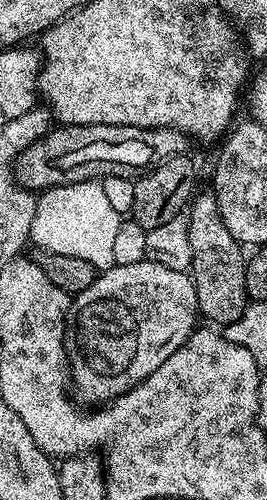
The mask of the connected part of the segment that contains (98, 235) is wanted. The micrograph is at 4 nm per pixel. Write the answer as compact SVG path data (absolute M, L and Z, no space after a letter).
M100 181L72 182L44 191L38 197L29 237L32 245L42 246L42 251L87 260L100 272L113 265L114 241L122 220L122 214L108 203Z

